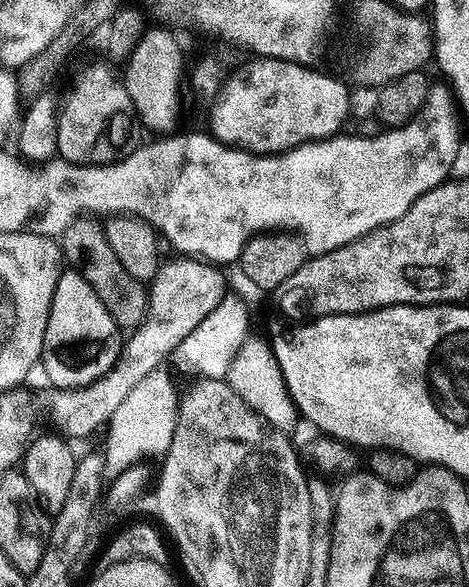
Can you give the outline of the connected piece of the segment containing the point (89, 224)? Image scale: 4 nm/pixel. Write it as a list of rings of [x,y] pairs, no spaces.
[[[87,216],[82,219],[83,227],[67,229],[61,235],[61,254],[67,258],[72,267],[78,270],[85,280],[89,280],[89,285],[93,287],[93,292],[97,292],[101,304],[109,308],[109,316],[120,328],[134,328],[140,326],[143,318],[147,315],[148,287],[137,281],[129,272],[125,272],[125,267],[121,265],[121,260],[113,253],[113,248],[109,248],[107,231],[102,225],[99,226],[94,217]]]

